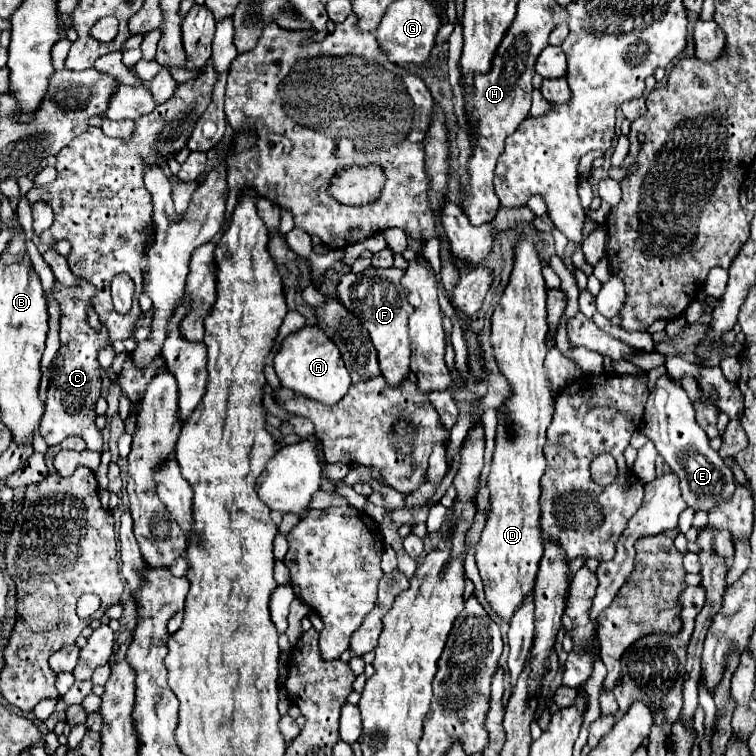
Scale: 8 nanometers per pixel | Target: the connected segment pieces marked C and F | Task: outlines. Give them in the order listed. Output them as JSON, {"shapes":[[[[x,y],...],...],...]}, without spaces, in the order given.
{"shapes":[[[[77,278],[77,286],[65,286],[61,282],[55,280],[55,286],[53,286],[53,298],[55,302],[59,304],[59,336],[63,338],[63,334],[69,338],[65,342],[61,342],[59,346],[59,352],[57,352],[57,370],[53,370],[53,386],[47,388],[47,400],[45,400],[45,414],[41,418],[41,436],[45,438],[45,442],[49,446],[57,446],[63,442],[65,436],[69,434],[77,434],[81,436],[85,442],[87,442],[87,448],[89,450],[95,450],[95,452],[103,452],[103,434],[101,430],[97,428],[95,424],[95,406],[93,406],[93,400],[97,402],[99,396],[101,396],[101,386],[103,386],[103,380],[101,380],[101,370],[99,370],[99,352],[103,348],[109,348],[111,342],[109,342],[109,334],[105,334],[105,326],[99,326],[99,328],[93,328],[87,320],[87,310],[93,308],[93,294],[97,294],[97,290],[93,290],[93,284],[85,282],[85,278]]],[[[369,266],[367,270],[359,274],[343,274],[337,288],[335,298],[351,312],[355,318],[359,318],[361,326],[371,336],[371,342],[379,354],[379,366],[381,374],[385,376],[389,386],[399,386],[407,374],[409,374],[409,336],[407,336],[407,318],[413,312],[413,308],[407,302],[407,290],[401,286],[401,268],[375,268]]]]}

